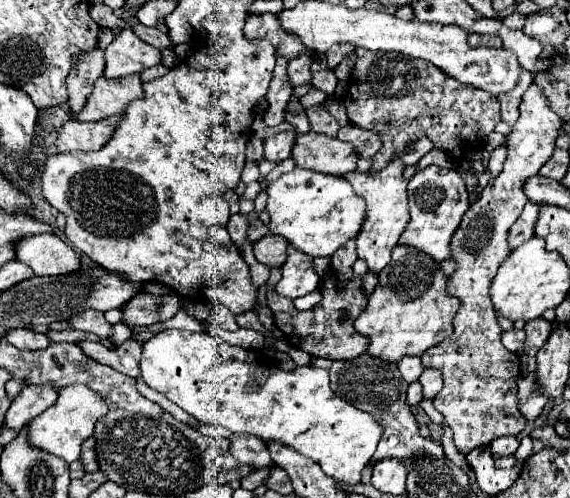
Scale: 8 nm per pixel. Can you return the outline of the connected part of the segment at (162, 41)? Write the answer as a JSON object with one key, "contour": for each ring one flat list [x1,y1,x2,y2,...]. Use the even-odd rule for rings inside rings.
{"contour":[[133,22,129,28,131,28,139,38,143,38,147,44,151,44,151,46,155,46,155,48,173,48,173,44,169,42,167,34,161,32,159,28,147,28,147,26,137,24,137,22]]}

